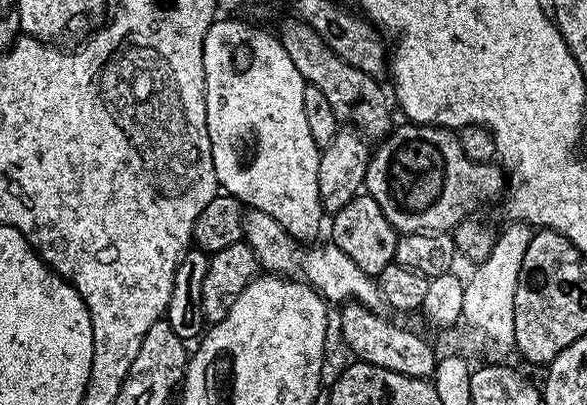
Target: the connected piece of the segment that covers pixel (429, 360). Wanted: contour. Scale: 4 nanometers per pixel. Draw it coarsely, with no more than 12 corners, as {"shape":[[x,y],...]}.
{"shape":[[347,302],[336,330],[359,362],[429,379],[438,354],[414,330]]}

